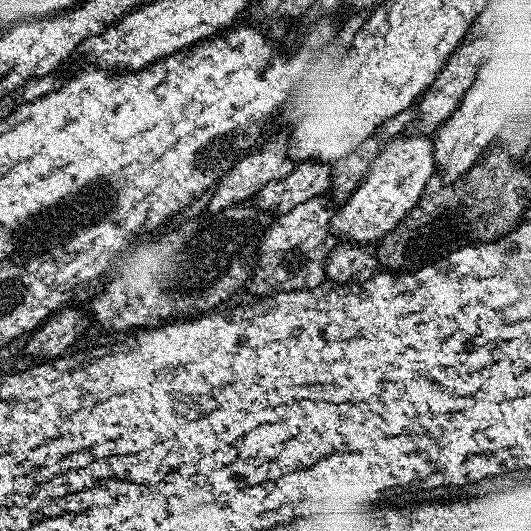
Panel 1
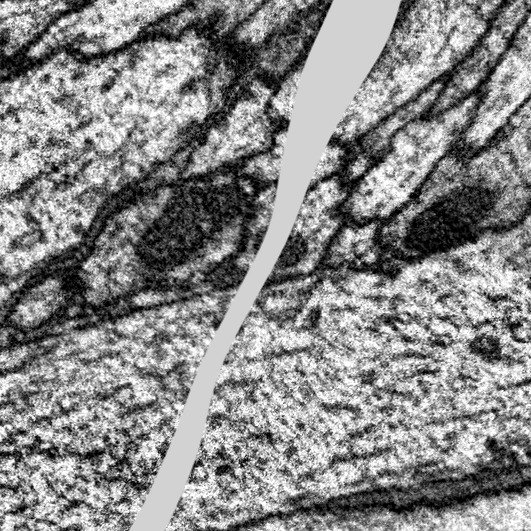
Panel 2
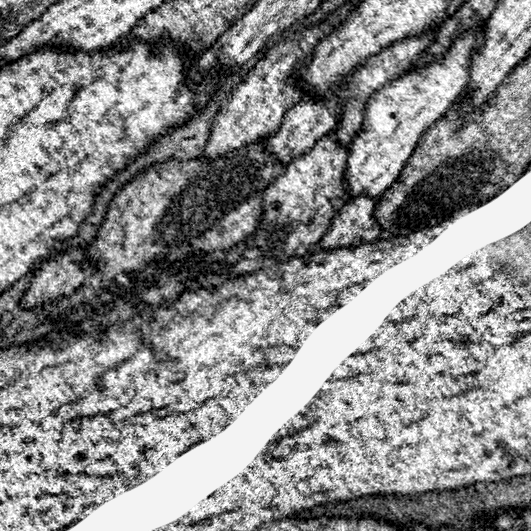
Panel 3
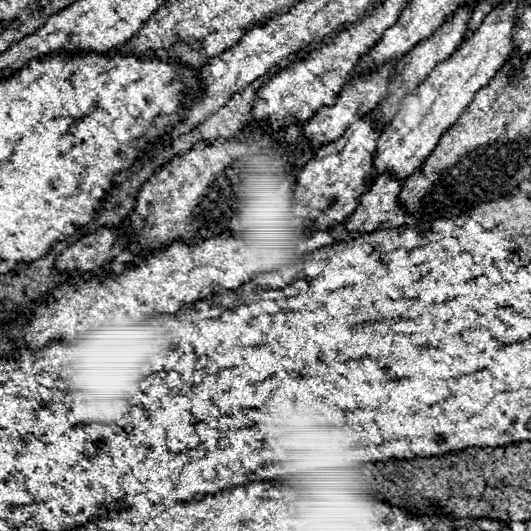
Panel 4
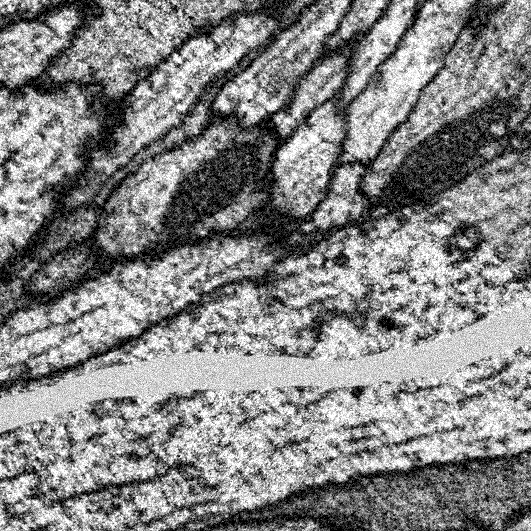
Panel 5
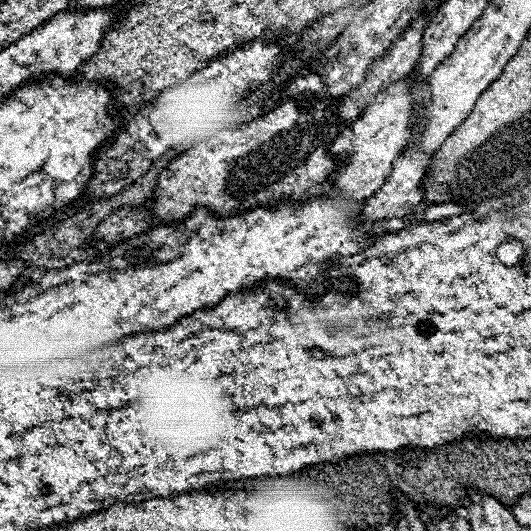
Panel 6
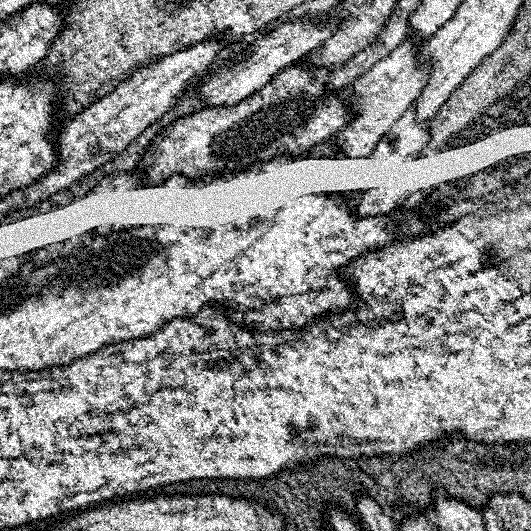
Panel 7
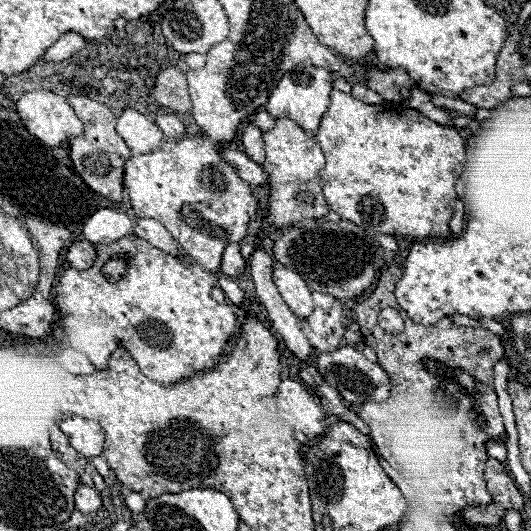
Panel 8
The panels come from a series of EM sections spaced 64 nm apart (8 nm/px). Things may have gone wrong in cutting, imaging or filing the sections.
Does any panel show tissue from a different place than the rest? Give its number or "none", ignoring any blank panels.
8

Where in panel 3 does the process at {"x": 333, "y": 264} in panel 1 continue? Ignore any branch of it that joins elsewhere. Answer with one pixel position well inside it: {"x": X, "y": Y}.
{"x": 353, "y": 226}

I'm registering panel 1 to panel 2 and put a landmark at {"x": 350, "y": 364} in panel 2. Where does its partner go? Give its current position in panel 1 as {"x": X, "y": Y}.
{"x": 354, "y": 373}

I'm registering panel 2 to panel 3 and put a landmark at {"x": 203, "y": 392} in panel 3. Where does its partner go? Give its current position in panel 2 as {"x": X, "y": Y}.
{"x": 224, "y": 413}

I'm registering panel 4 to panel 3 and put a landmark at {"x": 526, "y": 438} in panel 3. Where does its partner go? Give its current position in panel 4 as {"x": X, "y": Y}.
{"x": 526, "y": 404}

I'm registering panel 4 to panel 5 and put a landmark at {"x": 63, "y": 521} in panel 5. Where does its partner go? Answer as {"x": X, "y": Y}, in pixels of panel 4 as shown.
{"x": 81, "y": 462}

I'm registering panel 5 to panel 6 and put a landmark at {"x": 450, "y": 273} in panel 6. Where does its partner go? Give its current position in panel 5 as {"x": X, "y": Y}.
{"x": 407, "y": 265}

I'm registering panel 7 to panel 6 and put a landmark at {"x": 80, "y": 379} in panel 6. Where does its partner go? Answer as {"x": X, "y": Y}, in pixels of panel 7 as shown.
{"x": 59, "y": 385}

